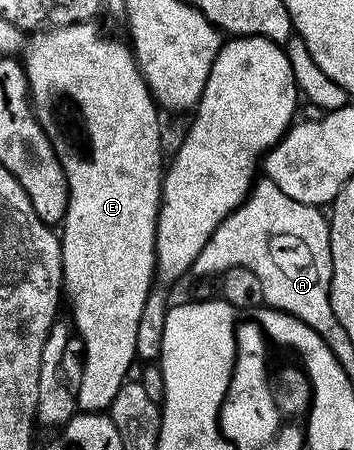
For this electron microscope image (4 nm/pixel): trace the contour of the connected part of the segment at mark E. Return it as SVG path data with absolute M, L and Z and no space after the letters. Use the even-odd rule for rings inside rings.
M76 22L70 26L54 26L48 30L34 33L28 39L23 50L23 69L25 80L29 84L31 105L36 113L38 122L49 124L53 118L53 109L60 102L70 102L75 109L81 113L81 122L85 125L85 134L89 137L89 151L81 155L79 151L73 150L69 142L56 143L55 149L58 158L61 159L61 167L65 170L65 178L69 182L69 207L65 213L63 229L60 231L61 240L61 263L63 264L63 294L67 299L67 306L73 309L71 326L79 337L85 341L85 367L81 370L81 383L76 383L75 393L77 405L85 412L105 412L115 400L119 388L125 385L130 377L129 369L137 358L135 348L135 332L139 332L139 316L143 316L143 304L154 289L155 271L157 269L157 214L161 211L161 180L163 177L163 158L161 162L161 122L157 119L159 107L153 101L149 93L149 85L137 67L137 60L133 56L132 49L124 41L116 42L113 38L104 38L97 24L93 22Z

